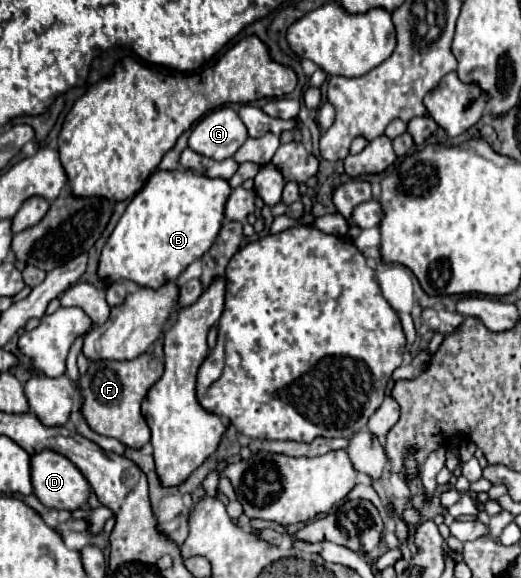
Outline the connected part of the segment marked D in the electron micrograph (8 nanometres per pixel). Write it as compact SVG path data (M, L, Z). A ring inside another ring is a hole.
M45 449L39 451L31 457L31 483L33 483L33 493L39 497L39 501L49 507L49 509L67 509L67 511L75 511L81 505L87 503L89 497L89 483L83 477L83 473L63 455Z

